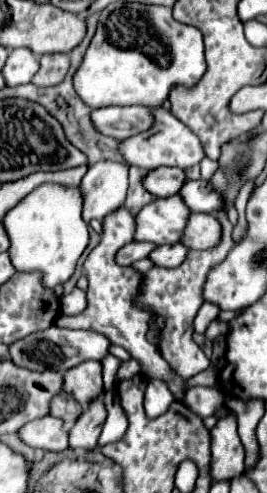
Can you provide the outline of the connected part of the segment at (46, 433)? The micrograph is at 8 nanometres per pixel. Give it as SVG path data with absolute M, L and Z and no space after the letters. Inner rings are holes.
M39 418L29 424L25 424L19 430L19 436L25 444L33 448L63 452L69 448L69 430L65 428L65 422L61 418Z

